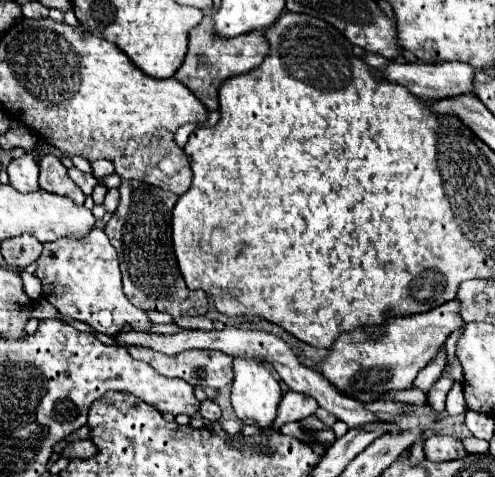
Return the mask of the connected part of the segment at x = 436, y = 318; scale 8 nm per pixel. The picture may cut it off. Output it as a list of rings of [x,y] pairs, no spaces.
[[[452,300],[422,314],[392,316],[380,328],[384,332],[358,328],[340,334],[328,348],[328,354],[316,364],[316,372],[320,372],[344,396],[360,402],[374,402],[378,396],[392,390],[408,390],[412,388],[418,370],[436,356],[448,334],[462,328],[462,320],[456,312],[456,300]]]

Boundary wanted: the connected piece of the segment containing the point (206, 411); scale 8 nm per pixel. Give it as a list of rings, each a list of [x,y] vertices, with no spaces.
[[[204,400],[204,402],[202,402],[200,414],[202,414],[202,418],[206,418],[206,420],[218,420],[218,418],[222,416],[220,408],[218,408],[216,404],[212,404],[212,400]]]

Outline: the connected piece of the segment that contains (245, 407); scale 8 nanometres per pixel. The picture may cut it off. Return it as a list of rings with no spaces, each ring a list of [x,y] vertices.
[[[234,356],[232,358],[232,370],[234,370],[234,380],[232,380],[232,408],[236,416],[244,424],[252,424],[258,428],[270,428],[272,418],[276,418],[276,408],[282,398],[282,390],[274,374],[256,358],[246,358],[246,356]]]

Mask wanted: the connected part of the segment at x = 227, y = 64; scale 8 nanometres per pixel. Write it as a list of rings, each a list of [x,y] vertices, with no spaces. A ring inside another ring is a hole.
[[[204,16],[202,22],[190,30],[188,54],[182,66],[176,70],[174,78],[182,82],[186,88],[190,88],[190,92],[208,110],[218,110],[218,86],[224,82],[224,76],[234,76],[256,68],[256,64],[260,64],[260,60],[264,60],[266,54],[268,54],[268,44],[264,44],[264,36],[260,36],[260,32],[248,32],[232,40],[216,40],[216,36],[212,36],[212,24],[208,24],[208,16]]]

